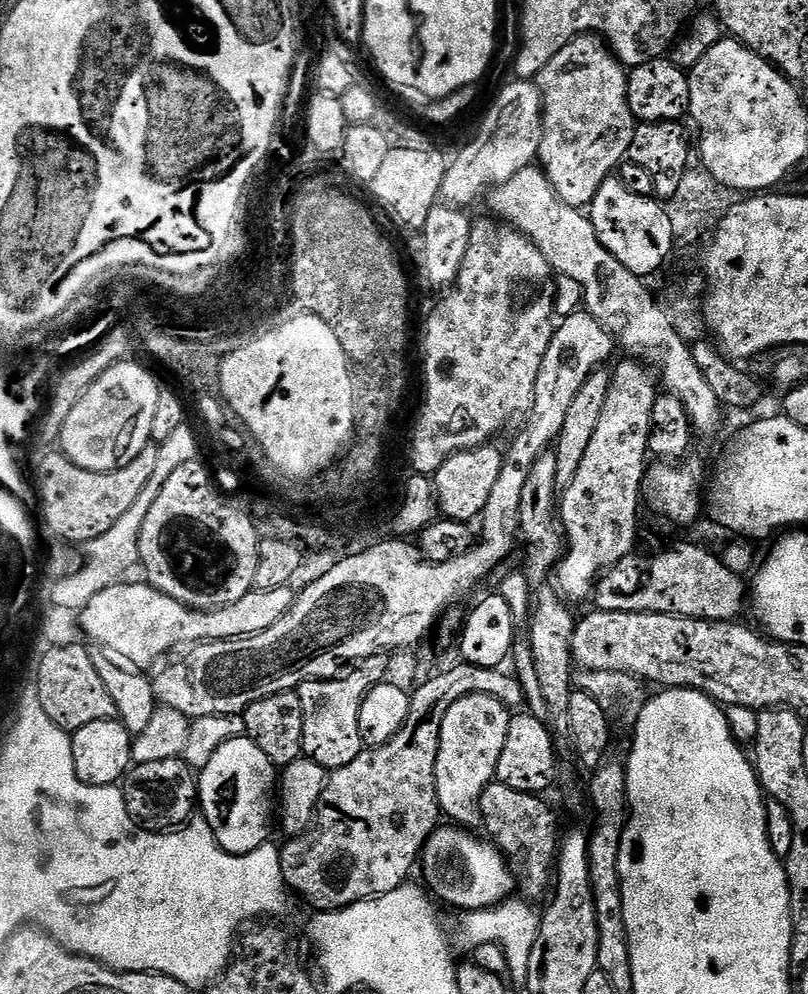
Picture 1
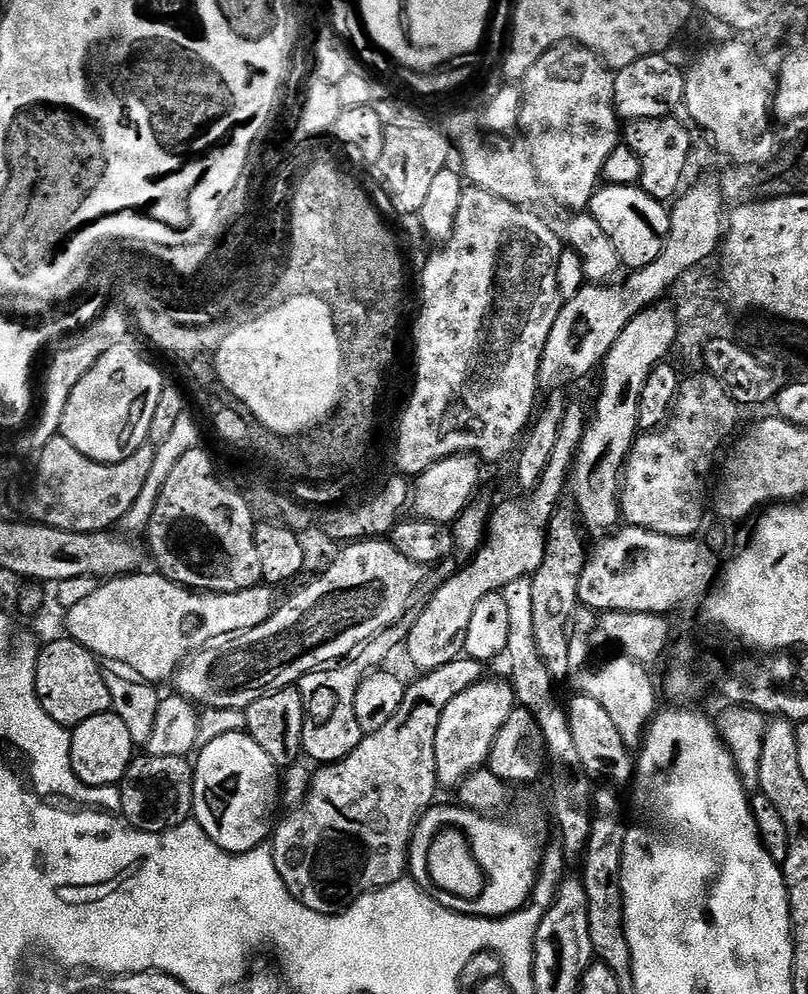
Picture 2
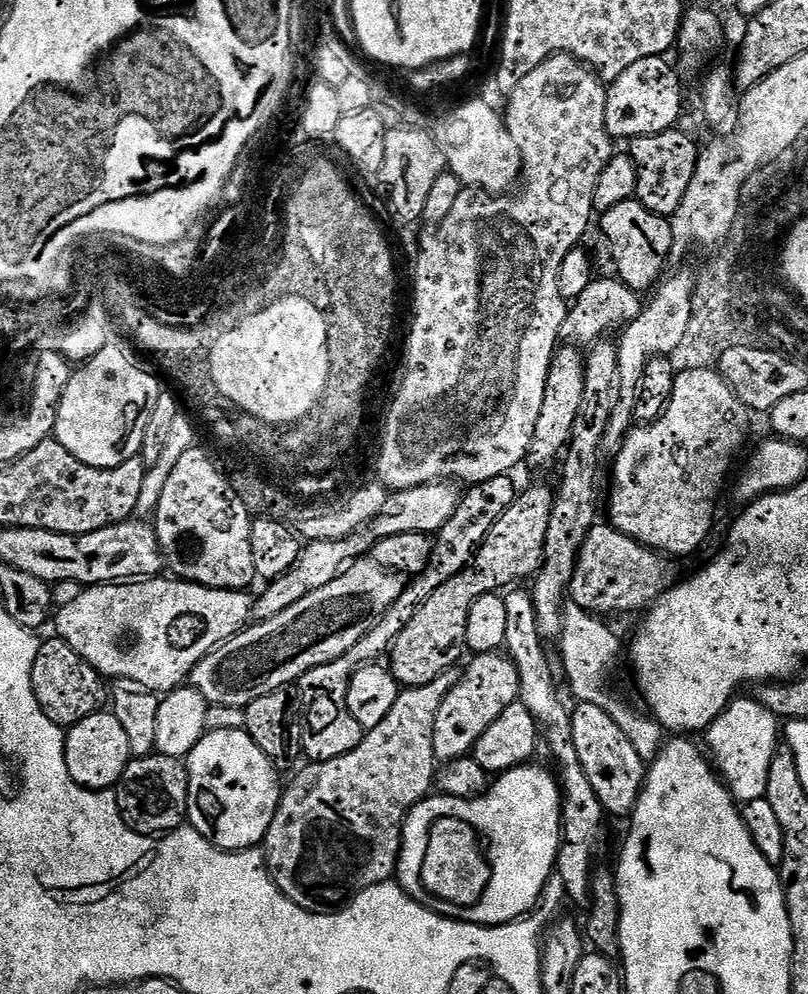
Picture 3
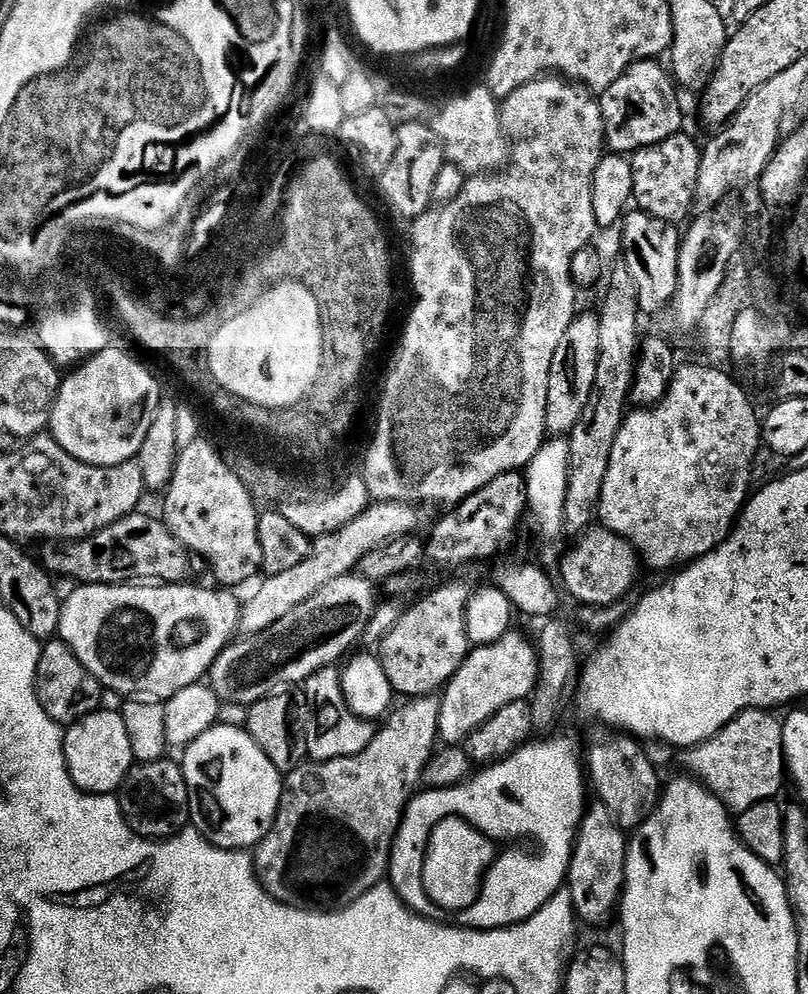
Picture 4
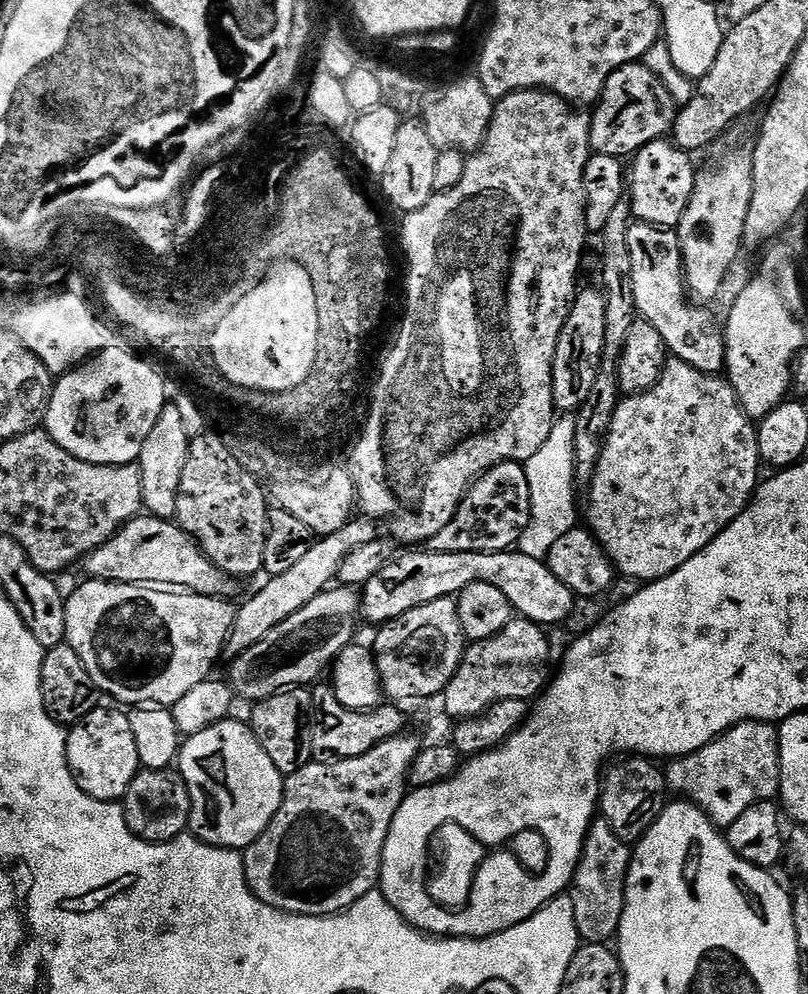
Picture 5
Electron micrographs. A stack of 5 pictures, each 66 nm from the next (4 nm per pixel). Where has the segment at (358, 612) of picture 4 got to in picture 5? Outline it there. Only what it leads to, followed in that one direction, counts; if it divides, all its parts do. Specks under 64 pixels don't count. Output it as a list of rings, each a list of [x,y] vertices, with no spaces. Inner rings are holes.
[[[332,586],[320,592],[318,598],[314,598],[298,614],[290,614],[286,622],[274,626],[262,642],[250,646],[241,656],[235,657],[231,661],[232,669],[229,670],[227,679],[232,685],[232,691],[237,696],[245,696],[250,701],[264,700],[268,696],[273,696],[286,688],[297,686],[308,686],[313,682],[319,681],[320,676],[325,675],[326,669],[335,661],[336,656],[347,644],[353,643],[356,632],[356,619],[359,621],[362,616],[360,606],[360,596],[351,587]]]

